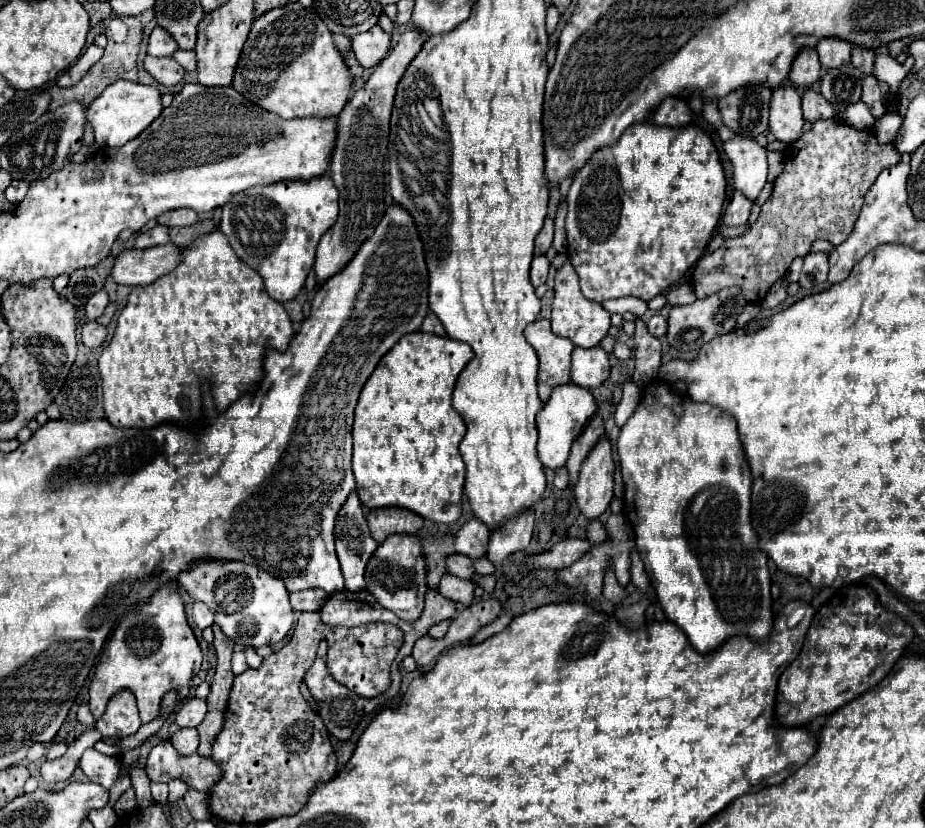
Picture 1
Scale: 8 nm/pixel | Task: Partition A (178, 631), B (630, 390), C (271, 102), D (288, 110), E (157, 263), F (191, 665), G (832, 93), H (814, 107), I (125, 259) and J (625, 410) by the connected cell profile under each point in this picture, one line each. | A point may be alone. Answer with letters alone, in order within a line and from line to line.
A F
B J
C D
E I
G
H

